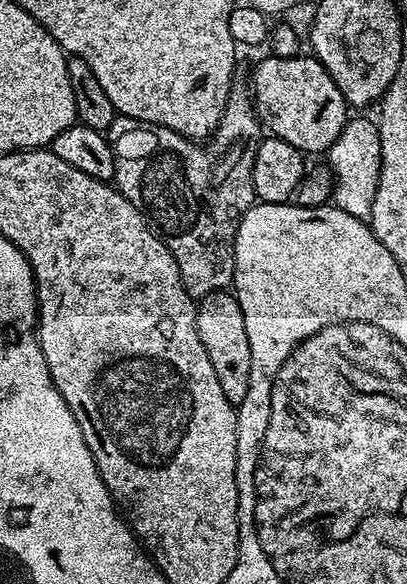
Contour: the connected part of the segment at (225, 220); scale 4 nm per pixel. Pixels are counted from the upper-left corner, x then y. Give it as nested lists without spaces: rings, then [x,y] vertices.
[[[241,78],[234,79],[229,90],[229,102],[217,131],[208,142],[189,140],[170,128],[148,124],[130,116],[114,115],[107,133],[115,170],[113,180],[120,190],[145,216],[153,233],[171,250],[179,266],[179,274],[187,294],[200,298],[228,289],[233,283],[233,247],[241,215],[253,207],[253,163],[257,146],[263,136],[263,124],[251,103],[251,88]]]

